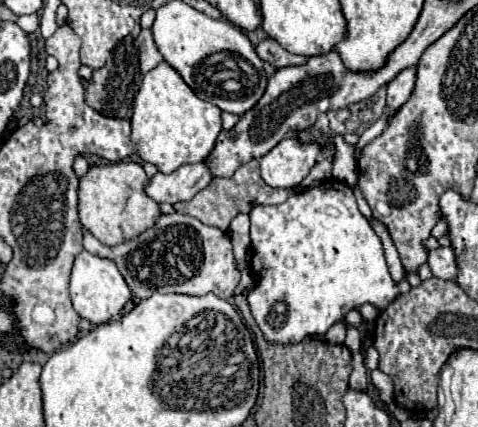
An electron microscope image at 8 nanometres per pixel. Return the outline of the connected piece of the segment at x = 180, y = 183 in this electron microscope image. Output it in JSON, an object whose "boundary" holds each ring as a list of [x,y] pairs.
{"boundary":[[[202,162],[186,164],[172,174],[156,172],[144,186],[144,192],[156,202],[176,204],[182,200],[192,200],[202,188],[210,184],[210,180],[210,170]]]}

